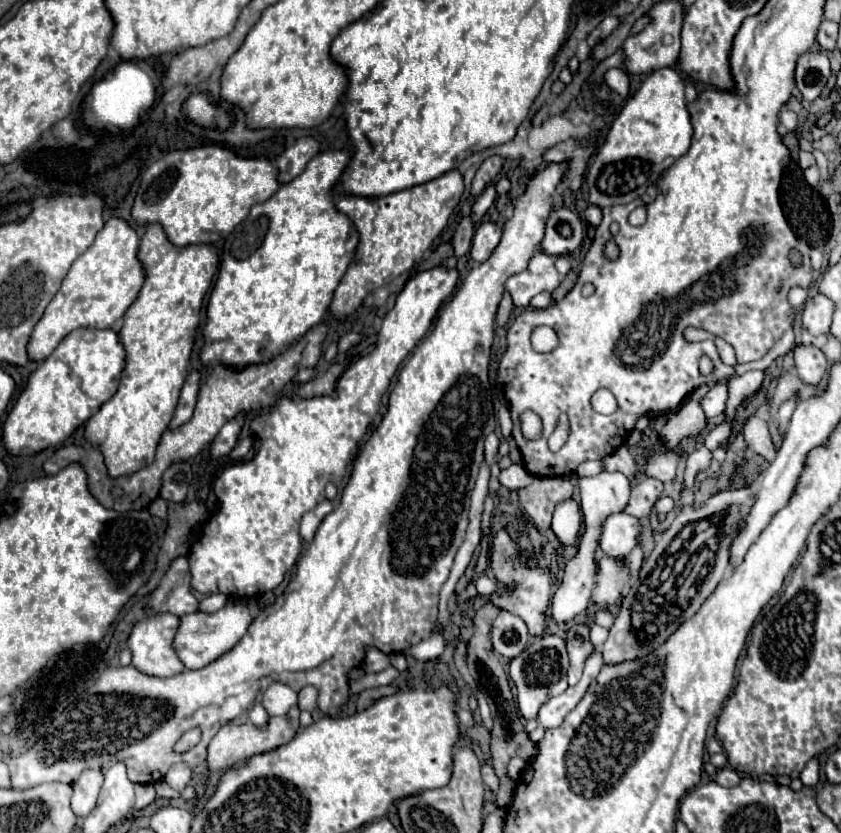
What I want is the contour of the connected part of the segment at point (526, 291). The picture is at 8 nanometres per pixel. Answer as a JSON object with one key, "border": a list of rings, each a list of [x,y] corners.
{"border":[[[535,251],[529,259],[529,267],[507,279],[505,289],[511,293],[517,307],[527,307],[531,297],[541,291],[553,291],[559,287],[559,273],[555,269],[555,259],[543,251]]]}

